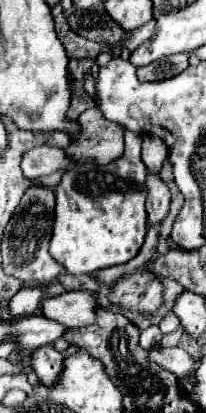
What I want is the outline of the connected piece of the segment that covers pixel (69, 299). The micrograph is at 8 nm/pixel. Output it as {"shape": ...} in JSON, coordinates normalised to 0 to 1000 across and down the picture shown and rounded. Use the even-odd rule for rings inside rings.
{"shape":[[[320,705],[282,719],[223,719],[194,758],[311,792],[408,792],[466,772],[466,719],[427,705]]]}

